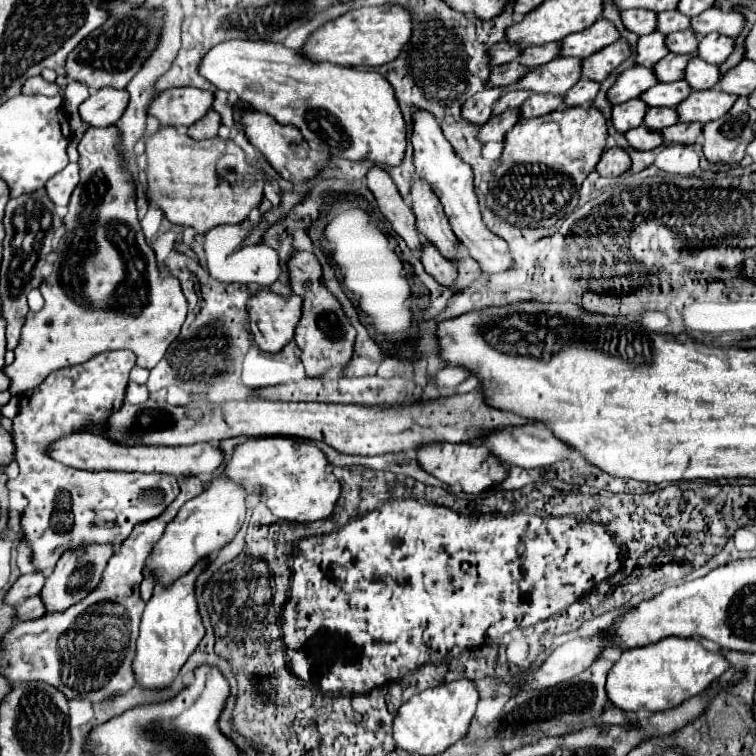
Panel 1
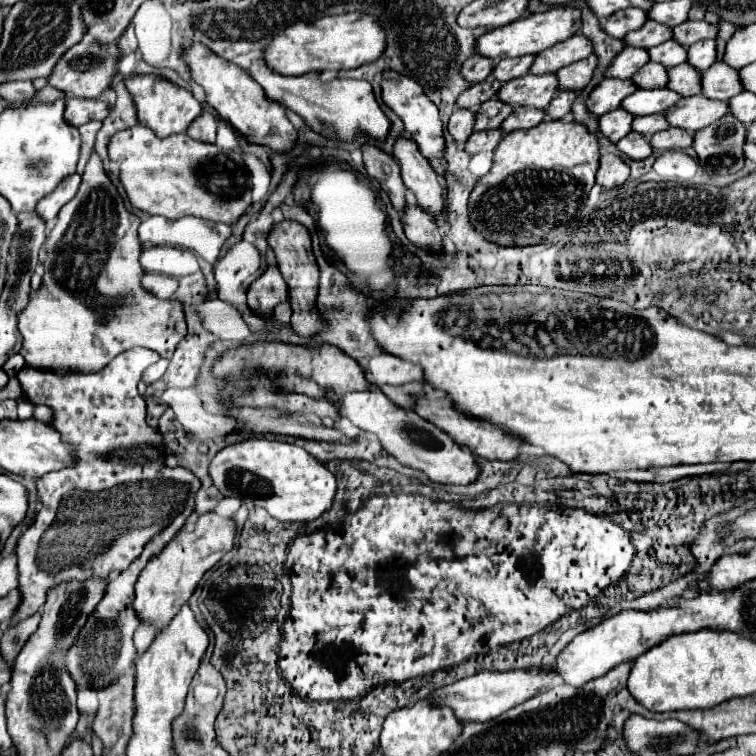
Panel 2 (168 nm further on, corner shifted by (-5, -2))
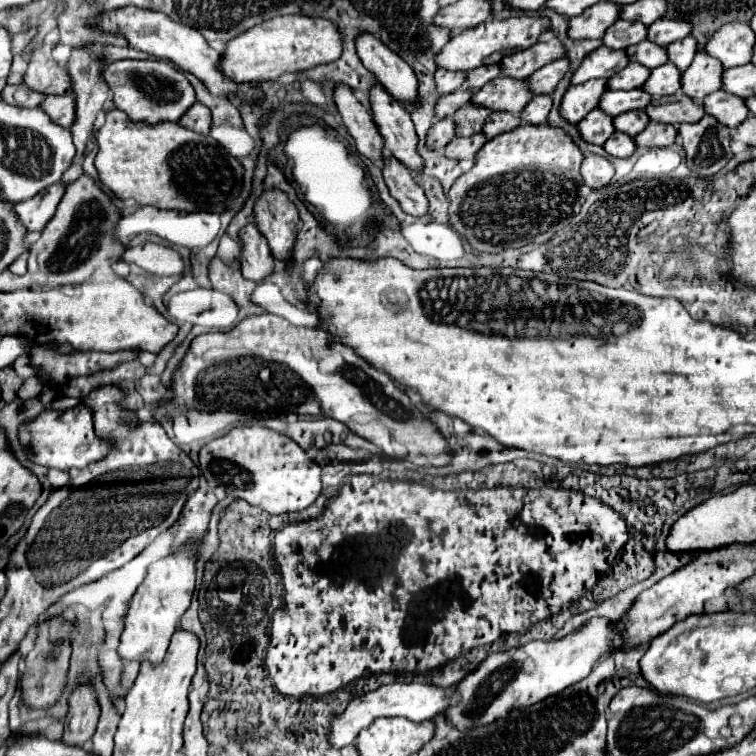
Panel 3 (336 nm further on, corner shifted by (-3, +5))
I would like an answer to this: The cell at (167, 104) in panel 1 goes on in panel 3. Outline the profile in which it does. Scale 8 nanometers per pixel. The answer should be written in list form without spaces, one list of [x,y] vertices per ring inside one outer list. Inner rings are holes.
[[[160,59],[112,61],[102,67],[102,79],[114,93],[112,103],[132,121],[146,121],[152,125],[158,121],[178,121],[196,101],[194,89],[184,73],[172,63]]]

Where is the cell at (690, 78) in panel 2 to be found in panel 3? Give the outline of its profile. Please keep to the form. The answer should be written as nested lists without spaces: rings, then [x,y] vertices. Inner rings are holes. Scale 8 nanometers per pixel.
[[[664,63],[650,71],[650,77],[642,85],[642,89],[652,97],[672,95],[672,93],[680,91],[680,71],[672,63]]]

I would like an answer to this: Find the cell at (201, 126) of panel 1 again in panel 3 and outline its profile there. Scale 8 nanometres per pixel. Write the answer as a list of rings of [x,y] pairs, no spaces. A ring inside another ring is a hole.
[[[194,103],[178,121],[182,127],[186,129],[192,129],[200,135],[208,135],[210,133],[210,123],[212,123],[212,117],[210,117],[210,109],[202,103]]]

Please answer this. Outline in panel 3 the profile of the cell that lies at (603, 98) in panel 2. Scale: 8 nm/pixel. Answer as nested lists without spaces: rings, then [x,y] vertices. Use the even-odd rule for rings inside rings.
[[[594,79],[586,81],[582,85],[572,85],[562,97],[560,103],[560,115],[568,123],[578,123],[582,121],[584,115],[588,115],[596,105],[600,95],[606,91],[606,79]]]

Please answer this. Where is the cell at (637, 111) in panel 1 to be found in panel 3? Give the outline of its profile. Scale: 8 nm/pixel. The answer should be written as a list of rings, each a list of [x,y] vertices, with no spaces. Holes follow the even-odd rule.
[[[592,109],[576,127],[580,137],[586,143],[594,143],[594,145],[602,145],[614,133],[612,117],[600,109]]]

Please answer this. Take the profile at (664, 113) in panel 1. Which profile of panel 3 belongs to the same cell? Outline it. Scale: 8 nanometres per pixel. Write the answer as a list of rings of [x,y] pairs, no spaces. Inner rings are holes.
[[[626,111],[618,117],[614,117],[614,129],[620,133],[626,133],[630,137],[636,137],[638,133],[642,133],[642,129],[648,125],[648,115],[644,115],[644,111]]]

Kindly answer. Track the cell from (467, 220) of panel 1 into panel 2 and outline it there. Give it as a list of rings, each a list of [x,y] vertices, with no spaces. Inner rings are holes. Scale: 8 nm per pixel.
[[[384,72],[382,98],[402,118],[406,132],[418,144],[418,150],[428,158],[428,162],[434,168],[434,172],[440,174],[440,176],[446,176],[448,168],[446,168],[446,160],[442,160],[442,156],[444,156],[444,126],[442,126],[442,120],[440,120],[436,104],[432,104],[426,98],[422,88],[412,78],[406,78],[406,76],[398,74],[398,72]]]

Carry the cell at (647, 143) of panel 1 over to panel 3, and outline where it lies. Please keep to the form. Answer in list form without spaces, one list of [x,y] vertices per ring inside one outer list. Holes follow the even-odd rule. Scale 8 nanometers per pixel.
[[[612,133],[612,137],[602,145],[604,151],[612,157],[630,157],[634,151],[636,151],[636,145],[634,145],[634,139],[628,137],[626,133]]]

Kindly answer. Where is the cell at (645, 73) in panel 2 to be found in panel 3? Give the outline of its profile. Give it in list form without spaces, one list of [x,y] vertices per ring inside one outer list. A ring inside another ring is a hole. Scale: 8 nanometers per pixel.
[[[628,63],[620,73],[612,75],[606,83],[606,87],[610,91],[630,91],[630,89],[638,89],[644,85],[644,81],[648,79],[650,69],[646,69],[644,65],[636,65],[636,63]]]

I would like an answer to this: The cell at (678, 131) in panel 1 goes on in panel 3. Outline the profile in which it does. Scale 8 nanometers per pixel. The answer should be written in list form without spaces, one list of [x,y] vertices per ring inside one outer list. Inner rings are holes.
[[[650,121],[650,125],[646,125],[638,137],[634,137],[634,143],[636,147],[670,147],[676,135],[676,127]]]

